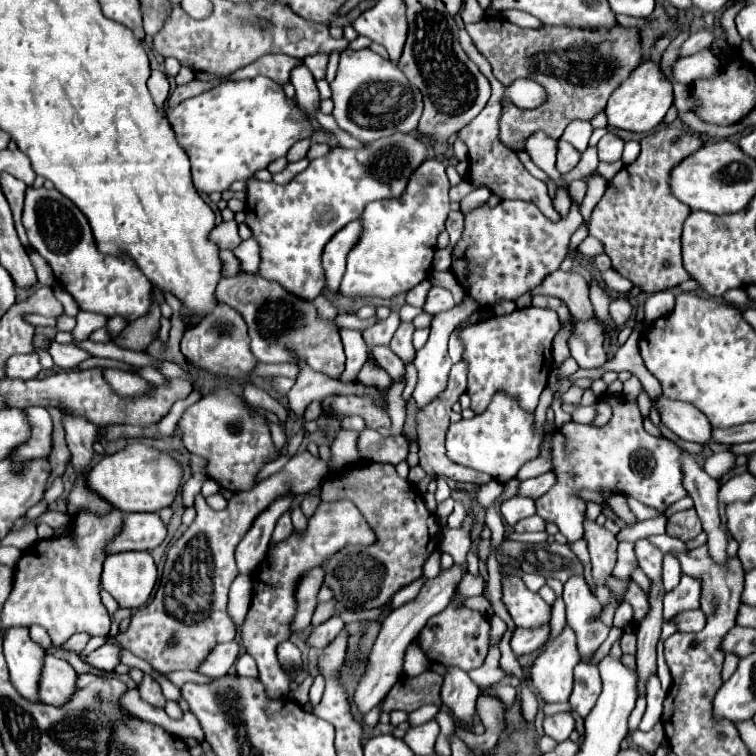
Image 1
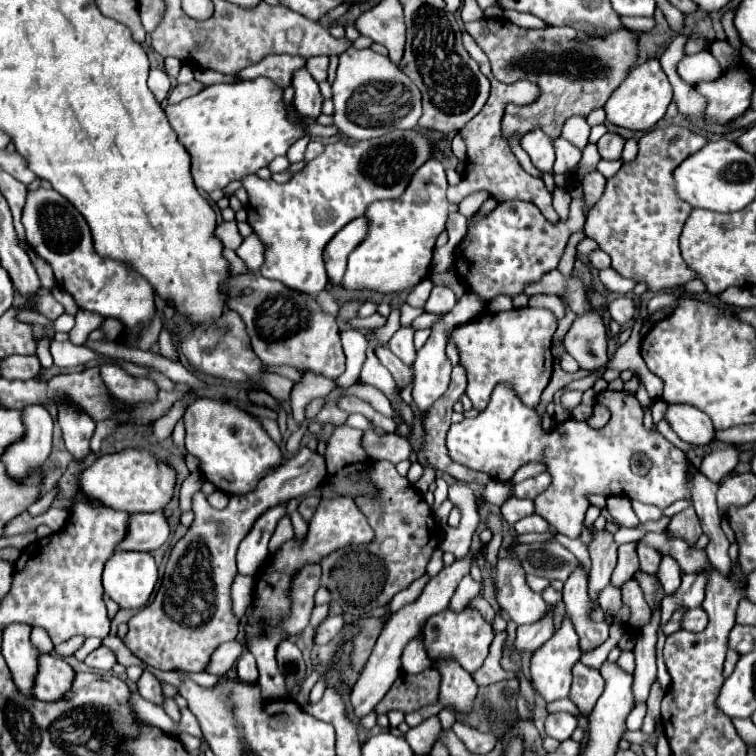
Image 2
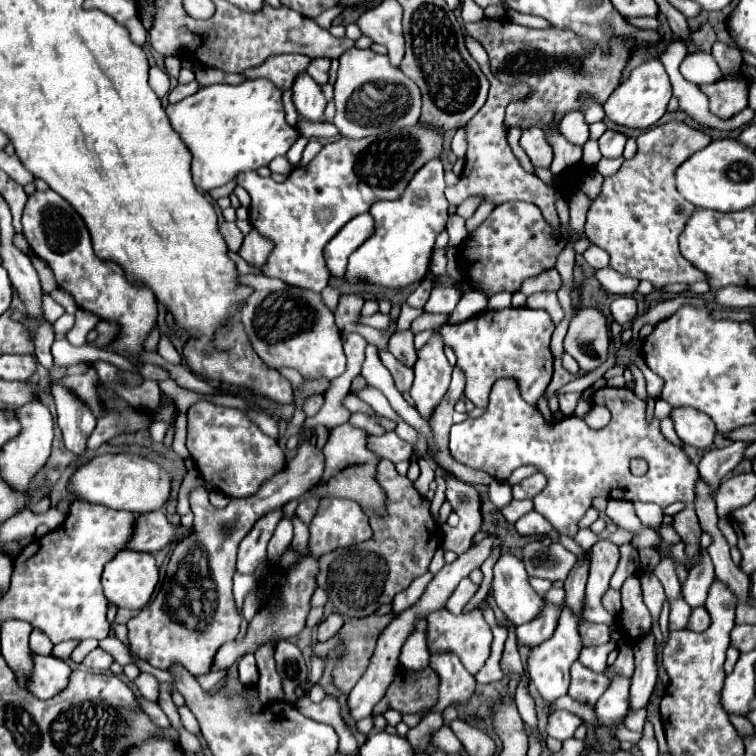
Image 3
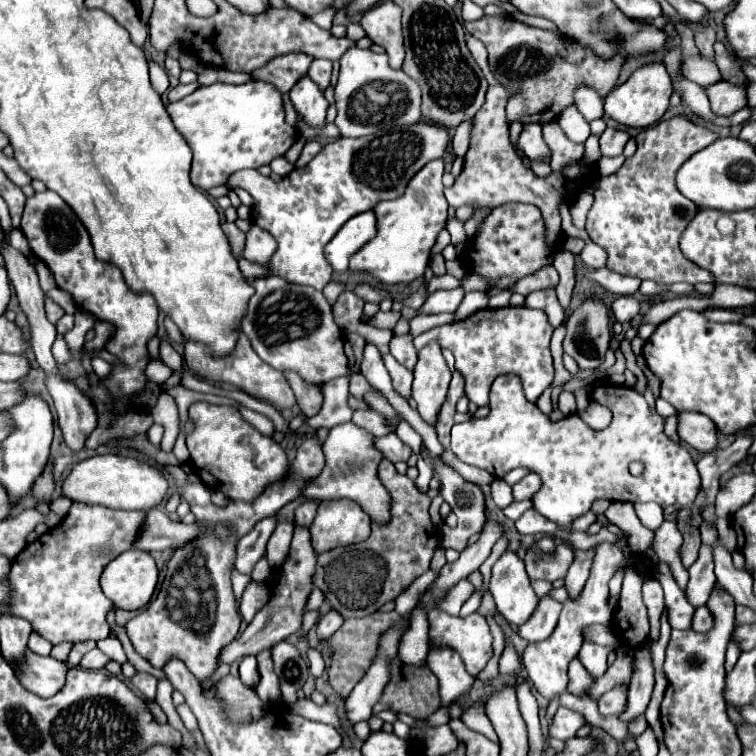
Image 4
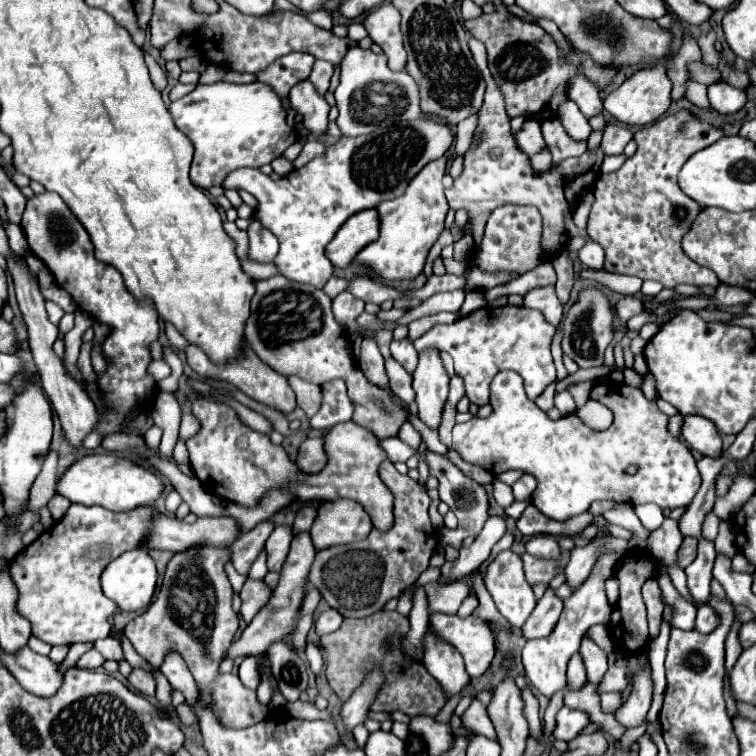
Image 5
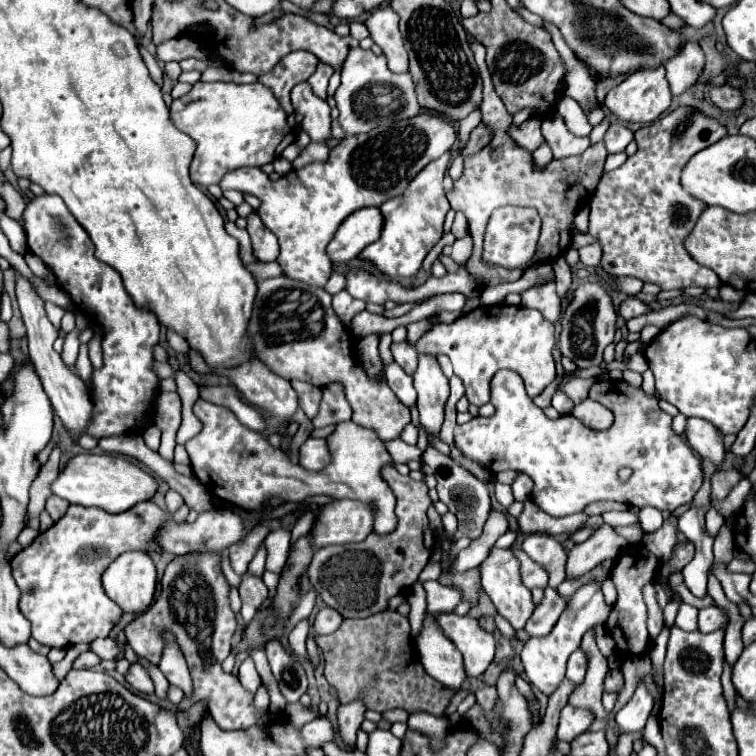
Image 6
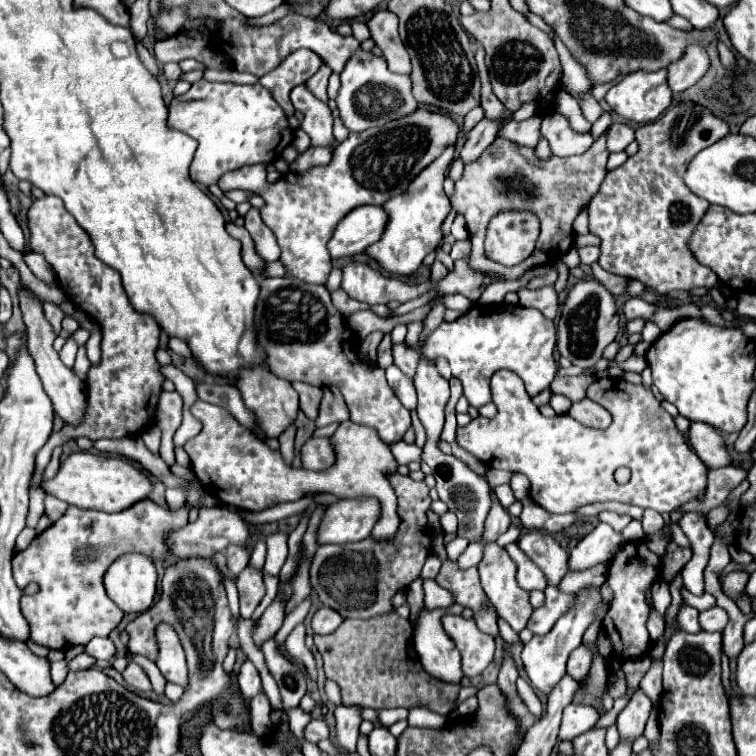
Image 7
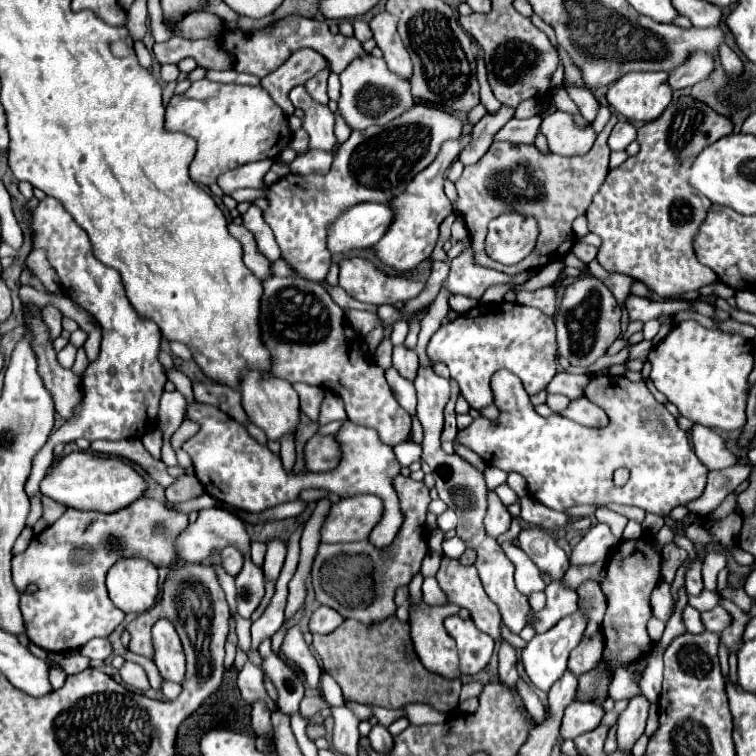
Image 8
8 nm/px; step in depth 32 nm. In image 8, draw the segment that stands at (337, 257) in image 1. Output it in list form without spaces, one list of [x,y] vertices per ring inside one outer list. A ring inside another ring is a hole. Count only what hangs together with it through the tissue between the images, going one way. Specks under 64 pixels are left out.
[[[364,202],[356,204],[328,228],[328,250],[332,254],[346,254],[374,246],[388,230],[392,210],[386,204]]]

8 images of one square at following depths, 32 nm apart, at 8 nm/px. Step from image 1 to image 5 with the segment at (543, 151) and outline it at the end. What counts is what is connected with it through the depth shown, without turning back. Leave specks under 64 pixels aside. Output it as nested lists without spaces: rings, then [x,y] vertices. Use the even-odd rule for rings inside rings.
[[[526,120],[524,126],[522,126],[522,130],[516,134],[516,144],[528,156],[534,156],[534,154],[546,150],[546,142],[542,138],[540,124],[532,122],[532,120]]]

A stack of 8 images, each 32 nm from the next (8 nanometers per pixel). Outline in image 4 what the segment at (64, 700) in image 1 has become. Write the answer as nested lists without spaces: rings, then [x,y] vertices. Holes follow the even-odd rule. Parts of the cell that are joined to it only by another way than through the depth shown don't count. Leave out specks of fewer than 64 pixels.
[[[28,650],[24,666],[16,668],[16,676],[28,692],[40,698],[50,698],[66,684],[68,670],[70,668],[66,662],[54,660],[52,656],[40,656]]]

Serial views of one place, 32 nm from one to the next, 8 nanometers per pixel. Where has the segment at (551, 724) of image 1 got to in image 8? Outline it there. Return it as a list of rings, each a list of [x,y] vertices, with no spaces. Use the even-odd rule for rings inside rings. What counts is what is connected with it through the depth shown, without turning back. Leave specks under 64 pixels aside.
[[[572,702],[564,710],[562,726],[560,726],[560,738],[562,740],[574,740],[576,736],[594,730],[604,716],[602,706],[596,706],[594,702]]]

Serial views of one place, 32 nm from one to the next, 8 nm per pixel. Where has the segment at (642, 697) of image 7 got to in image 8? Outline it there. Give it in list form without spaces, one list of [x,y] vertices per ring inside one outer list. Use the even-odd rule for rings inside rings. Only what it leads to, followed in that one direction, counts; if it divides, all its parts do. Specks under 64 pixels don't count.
[[[636,696],[630,700],[626,710],[618,716],[618,746],[624,750],[632,750],[634,742],[644,734],[646,718],[648,718],[650,702],[646,696]]]

